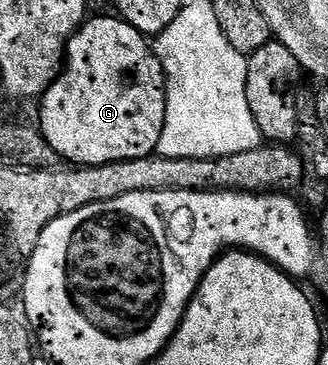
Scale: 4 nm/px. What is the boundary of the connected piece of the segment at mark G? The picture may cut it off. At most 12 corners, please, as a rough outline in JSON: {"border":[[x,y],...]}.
{"border":[[119,16],[89,17],[43,94],[65,163],[156,153],[164,69]]}

